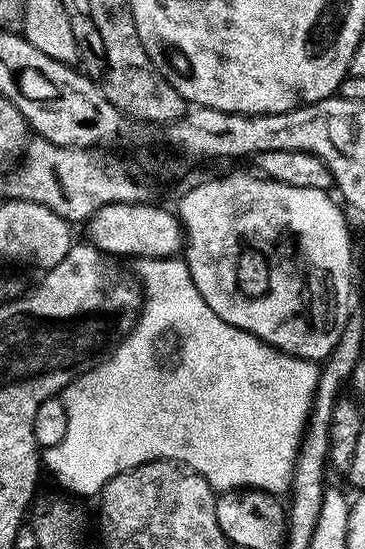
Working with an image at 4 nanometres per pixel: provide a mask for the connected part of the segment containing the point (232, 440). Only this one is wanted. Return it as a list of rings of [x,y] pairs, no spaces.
[[[184,259],[143,260],[136,266],[138,268],[135,276],[143,293],[141,314],[137,318],[136,326],[133,331],[126,333],[124,340],[115,347],[112,355],[102,359],[91,371],[82,374],[64,389],[61,395],[64,404],[77,404],[77,400],[93,400],[93,404],[109,404],[109,412],[117,408],[117,416],[121,416],[121,420],[113,420],[113,416],[109,416],[109,428],[105,428],[106,431],[117,432],[117,428],[121,428],[121,432],[125,432],[125,428],[129,428],[129,432],[141,432],[141,440],[145,440],[145,464],[149,461],[175,460],[199,473],[212,486],[214,493],[234,490],[288,493],[293,486],[293,467],[315,398],[315,386],[319,382],[321,370],[318,361],[288,356],[286,352],[272,348],[270,344],[264,344],[262,340],[255,338],[255,334],[247,334],[247,330],[239,330],[223,322],[223,318],[219,318],[219,314],[215,314],[215,310],[211,310],[211,306],[203,302],[203,294],[199,294]]]

